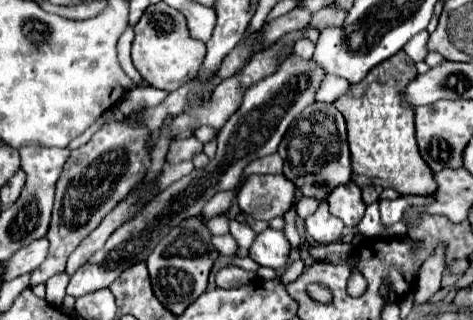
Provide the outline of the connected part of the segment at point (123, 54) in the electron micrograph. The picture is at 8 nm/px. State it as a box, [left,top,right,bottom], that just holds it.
[118,26,146,86]

